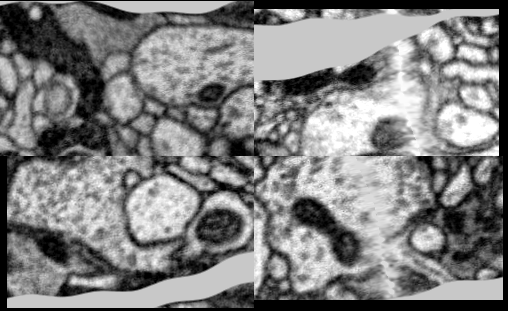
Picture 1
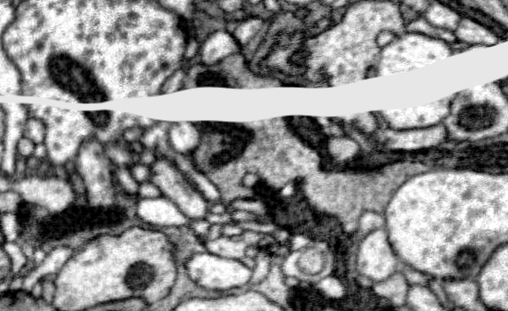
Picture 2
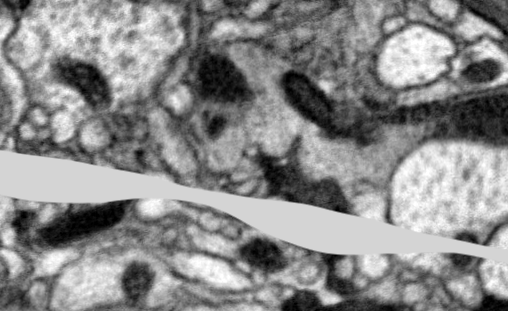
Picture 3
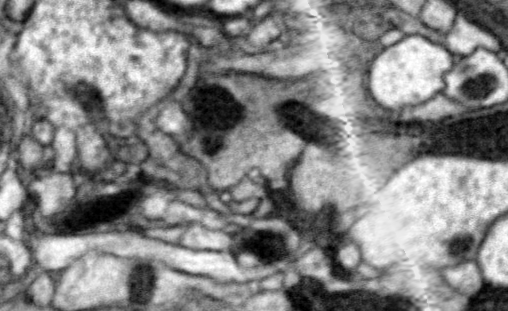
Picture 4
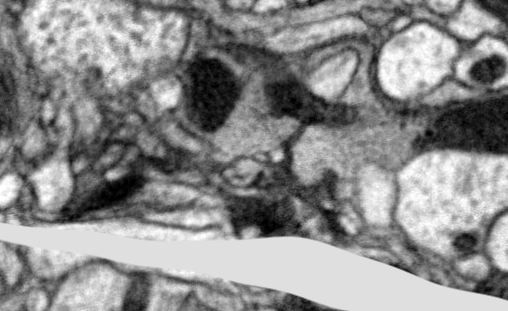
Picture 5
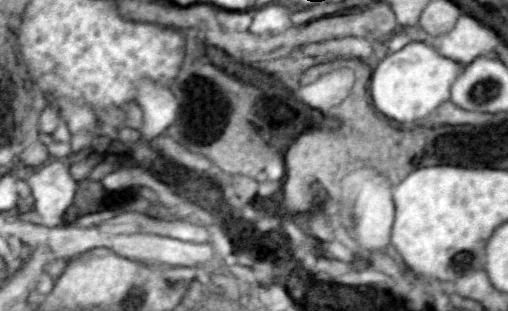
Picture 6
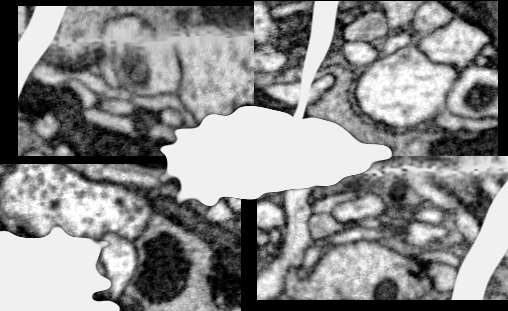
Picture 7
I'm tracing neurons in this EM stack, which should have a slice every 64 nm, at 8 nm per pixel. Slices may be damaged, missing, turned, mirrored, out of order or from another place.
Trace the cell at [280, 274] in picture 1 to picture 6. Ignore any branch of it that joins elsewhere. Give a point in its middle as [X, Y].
[48, 121]

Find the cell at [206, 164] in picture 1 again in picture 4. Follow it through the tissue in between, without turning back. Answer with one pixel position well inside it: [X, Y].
[437, 14]

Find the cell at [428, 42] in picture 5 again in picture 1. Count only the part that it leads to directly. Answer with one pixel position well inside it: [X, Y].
[160, 208]

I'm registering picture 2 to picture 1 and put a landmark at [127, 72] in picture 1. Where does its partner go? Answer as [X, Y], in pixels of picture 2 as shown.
[381, 231]

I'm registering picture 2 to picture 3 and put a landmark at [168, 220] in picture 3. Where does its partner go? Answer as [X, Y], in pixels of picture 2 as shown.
[171, 229]

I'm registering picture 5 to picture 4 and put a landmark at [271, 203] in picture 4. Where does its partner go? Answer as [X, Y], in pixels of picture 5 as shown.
[272, 175]

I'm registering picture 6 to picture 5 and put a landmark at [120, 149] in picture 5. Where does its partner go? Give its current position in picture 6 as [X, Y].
[118, 160]

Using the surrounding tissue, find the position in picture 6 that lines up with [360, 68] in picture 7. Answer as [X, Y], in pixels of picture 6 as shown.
[371, 65]

